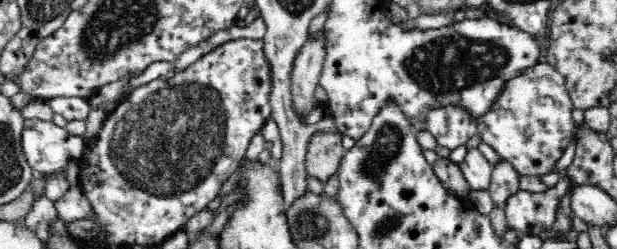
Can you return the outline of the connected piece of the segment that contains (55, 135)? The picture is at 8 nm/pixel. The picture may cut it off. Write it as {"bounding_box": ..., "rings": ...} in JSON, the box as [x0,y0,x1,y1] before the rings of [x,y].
{"bounding_box":[22,120,86,175],"rings":[[[26,120],[22,140],[28,164],[44,175],[62,171],[68,162],[78,160],[86,148],[83,137],[67,132],[52,120]]]}

